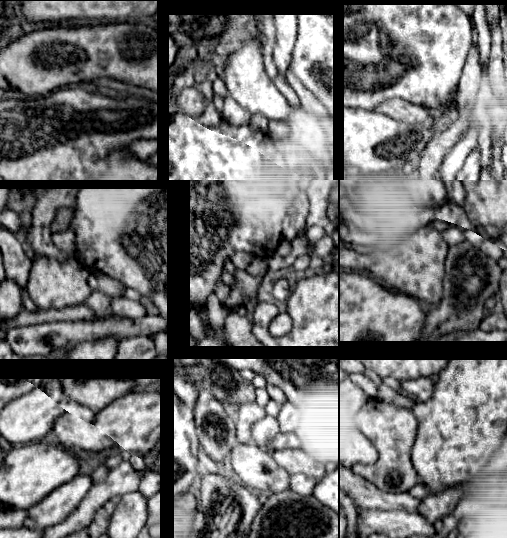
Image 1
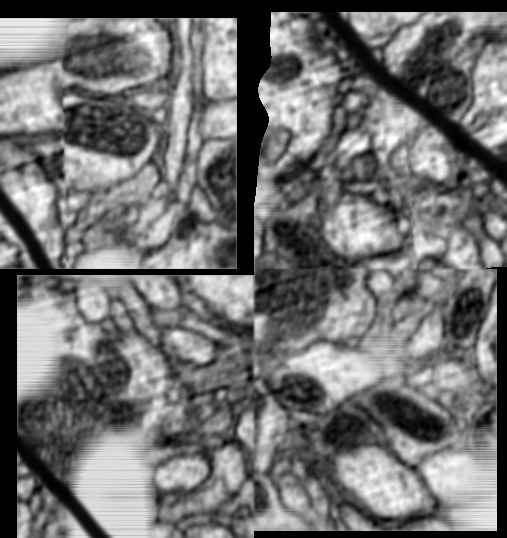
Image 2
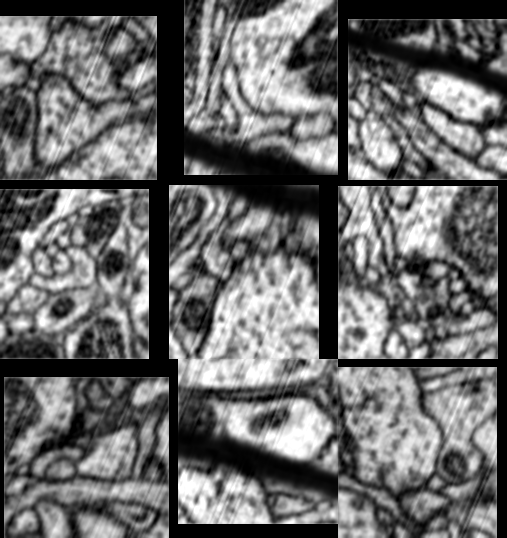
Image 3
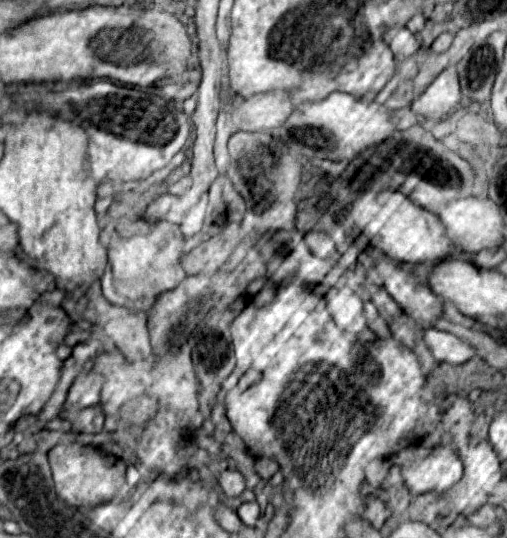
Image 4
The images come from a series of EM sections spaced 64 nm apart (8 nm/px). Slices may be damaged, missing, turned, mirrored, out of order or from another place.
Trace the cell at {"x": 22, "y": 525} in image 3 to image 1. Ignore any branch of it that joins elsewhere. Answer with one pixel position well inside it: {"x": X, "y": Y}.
{"x": 140, "y": 351}

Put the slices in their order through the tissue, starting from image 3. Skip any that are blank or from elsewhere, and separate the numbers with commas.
3, 1, 4, 2

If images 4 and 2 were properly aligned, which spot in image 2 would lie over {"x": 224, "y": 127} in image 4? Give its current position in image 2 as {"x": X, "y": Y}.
{"x": 196, "y": 134}

